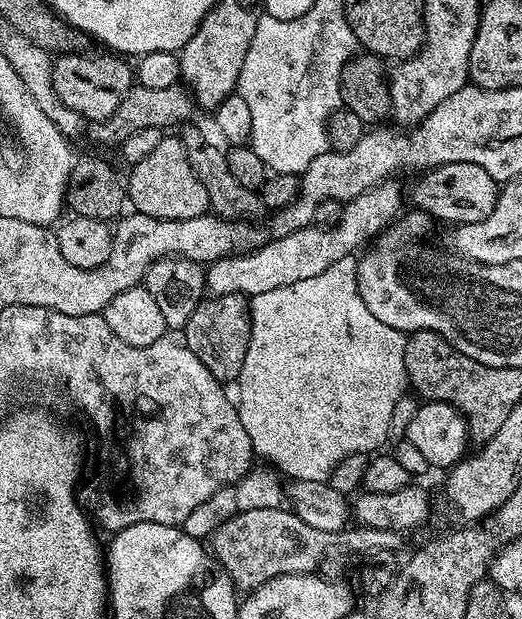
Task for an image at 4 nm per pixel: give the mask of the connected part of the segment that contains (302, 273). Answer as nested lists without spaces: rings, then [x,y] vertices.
[[[393,179],[387,180],[359,195],[354,201],[344,202],[341,217],[335,227],[300,229],[286,237],[266,240],[260,249],[250,249],[248,253],[235,253],[232,257],[221,257],[212,262],[205,275],[206,290],[215,297],[222,297],[228,293],[243,293],[252,299],[263,291],[299,285],[307,279],[315,279],[315,275],[323,275],[327,267],[368,246],[397,220],[402,212],[401,189],[397,183]]]

